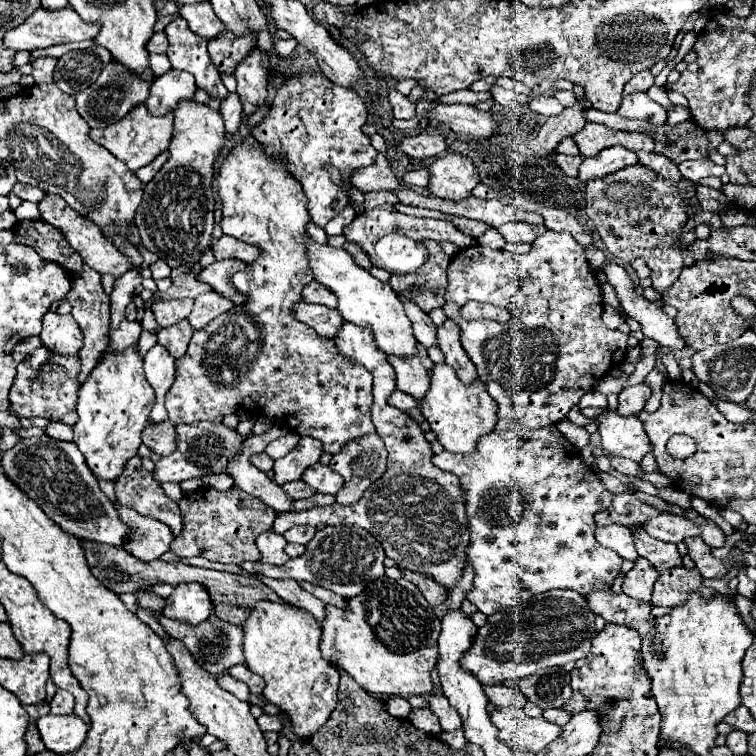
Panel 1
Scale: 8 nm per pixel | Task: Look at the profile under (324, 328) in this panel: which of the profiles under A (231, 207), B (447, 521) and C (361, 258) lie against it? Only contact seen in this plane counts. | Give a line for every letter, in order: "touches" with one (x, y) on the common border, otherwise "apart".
A: touches (306, 323)
B: touches (338, 329)
C: apart

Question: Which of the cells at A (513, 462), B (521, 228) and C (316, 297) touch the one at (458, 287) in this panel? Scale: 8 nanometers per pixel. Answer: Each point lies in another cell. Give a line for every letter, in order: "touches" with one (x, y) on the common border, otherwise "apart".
A: touches (525, 427)
B: touches (538, 236)
C: apart

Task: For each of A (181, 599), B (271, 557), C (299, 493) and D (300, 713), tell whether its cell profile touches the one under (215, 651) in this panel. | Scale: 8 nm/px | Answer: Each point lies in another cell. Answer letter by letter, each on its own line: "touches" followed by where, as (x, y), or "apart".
A: touches (186, 622)
B: apart
C: apart
D: touches (243, 643)

